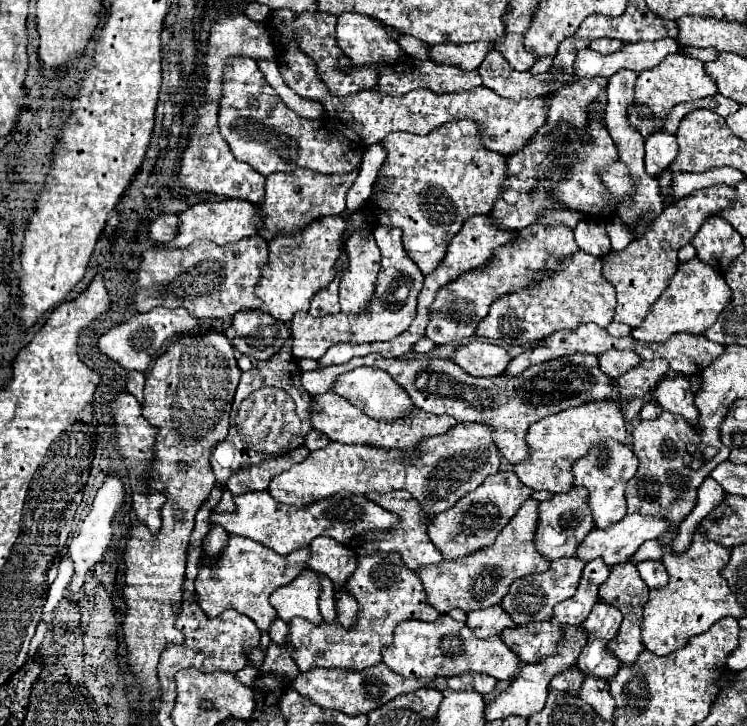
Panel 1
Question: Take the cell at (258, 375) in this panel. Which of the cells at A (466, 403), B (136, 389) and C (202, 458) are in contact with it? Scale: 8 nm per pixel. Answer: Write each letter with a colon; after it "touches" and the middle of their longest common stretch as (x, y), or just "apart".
A: touches (304, 387)
B: apart
C: touches (234, 394)

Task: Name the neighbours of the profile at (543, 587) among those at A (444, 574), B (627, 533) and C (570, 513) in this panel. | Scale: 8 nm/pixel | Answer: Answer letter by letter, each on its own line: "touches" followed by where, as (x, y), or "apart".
A: touches (524, 576)
B: touches (580, 558)
C: touches (562, 557)

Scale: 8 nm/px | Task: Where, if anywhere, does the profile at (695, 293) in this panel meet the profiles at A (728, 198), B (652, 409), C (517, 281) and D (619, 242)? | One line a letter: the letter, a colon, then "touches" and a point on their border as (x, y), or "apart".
A: touches (658, 298)
B: apart
C: apart
D: apart

